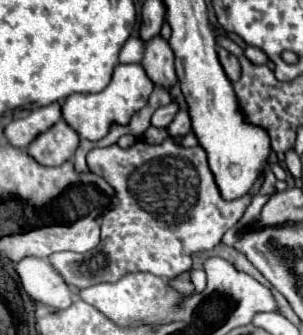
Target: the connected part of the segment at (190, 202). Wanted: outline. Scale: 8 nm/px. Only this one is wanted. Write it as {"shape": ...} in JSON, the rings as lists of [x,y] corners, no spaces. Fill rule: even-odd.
{"shape":[[[167,137],[159,145],[149,145],[147,141],[137,141],[129,149],[121,149],[117,143],[103,147],[103,149],[91,149],[87,153],[87,165],[89,169],[103,177],[113,189],[115,189],[115,199],[119,203],[113,203],[111,209],[103,213],[103,225],[101,225],[101,243],[97,249],[89,253],[53,253],[49,261],[55,265],[55,269],[63,275],[63,279],[75,287],[89,287],[95,283],[113,283],[121,279],[129,271],[147,271],[153,275],[159,275],[163,279],[177,279],[183,273],[189,273],[189,279],[195,287],[195,291],[205,289],[205,275],[193,273],[191,267],[191,255],[199,251],[209,251],[215,245],[221,243],[221,237],[225,231],[237,225],[237,221],[243,217],[247,205],[251,203],[253,195],[261,189],[265,175],[253,183],[251,191],[239,199],[225,201],[219,193],[219,187],[215,185],[213,173],[207,165],[207,155],[203,147],[181,147],[173,137]]]}

